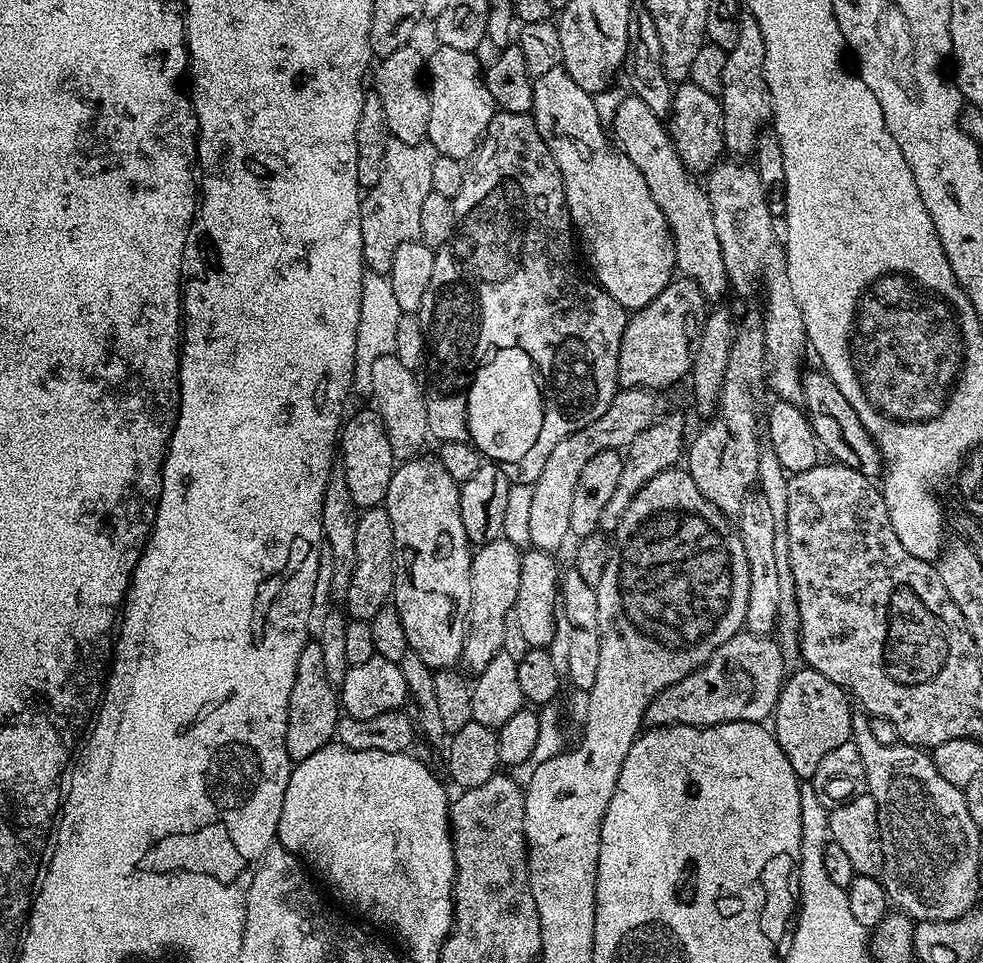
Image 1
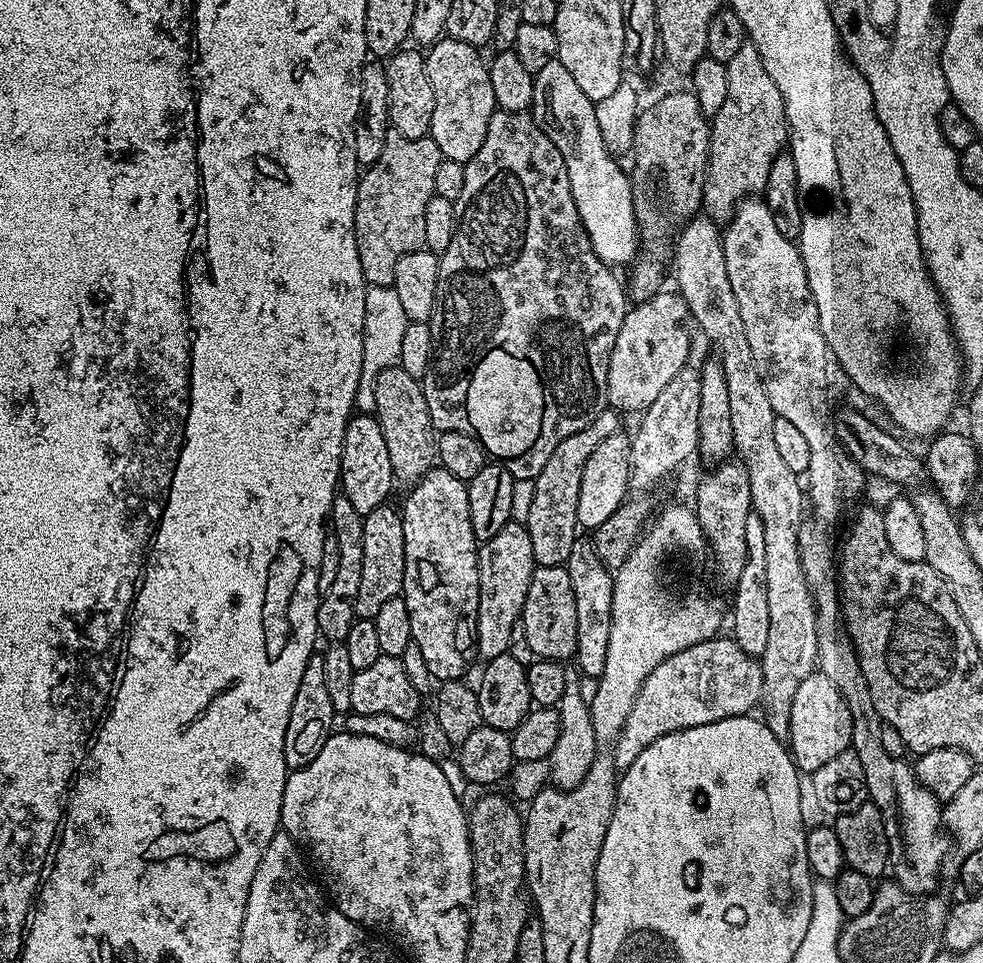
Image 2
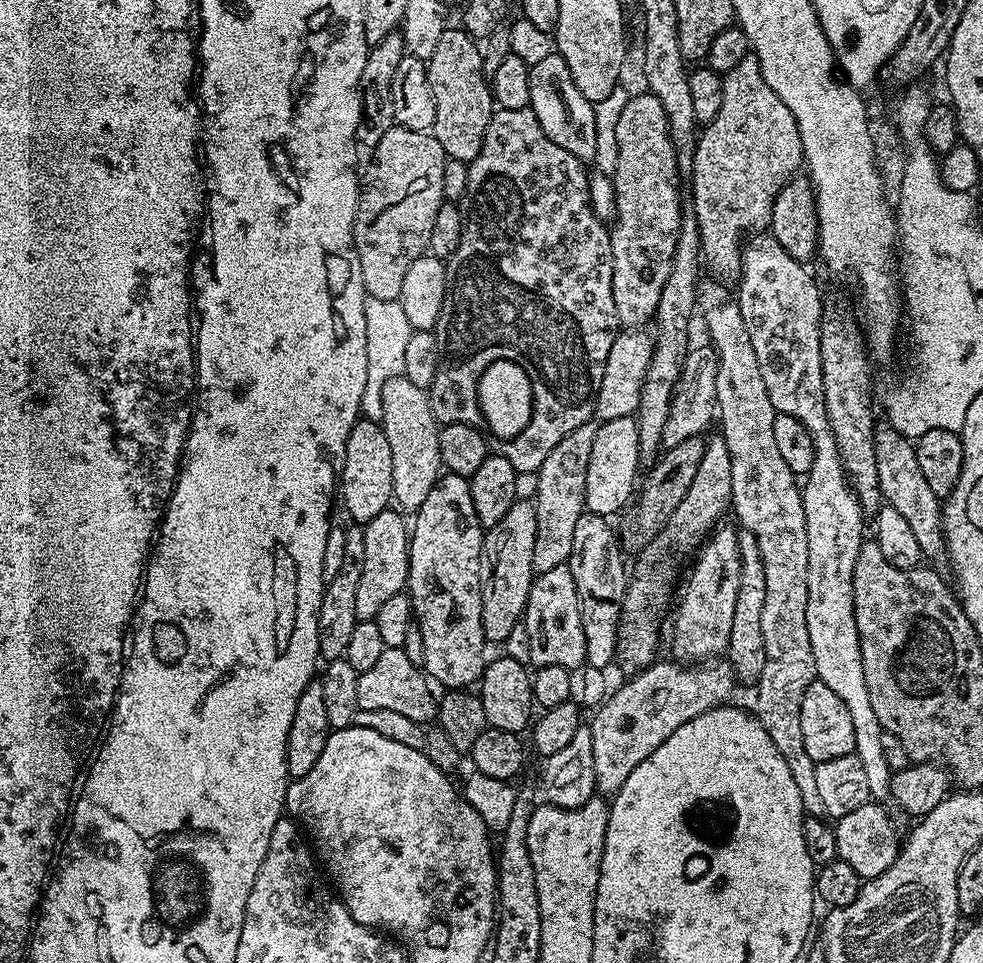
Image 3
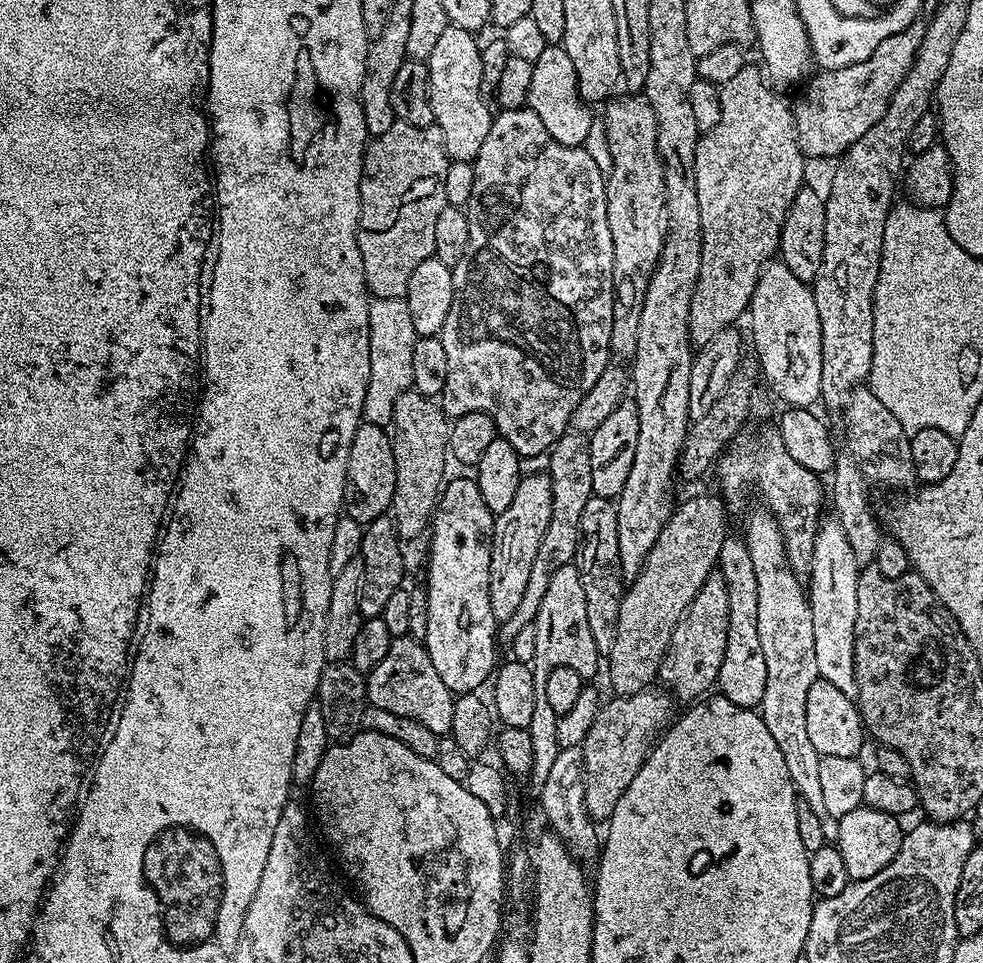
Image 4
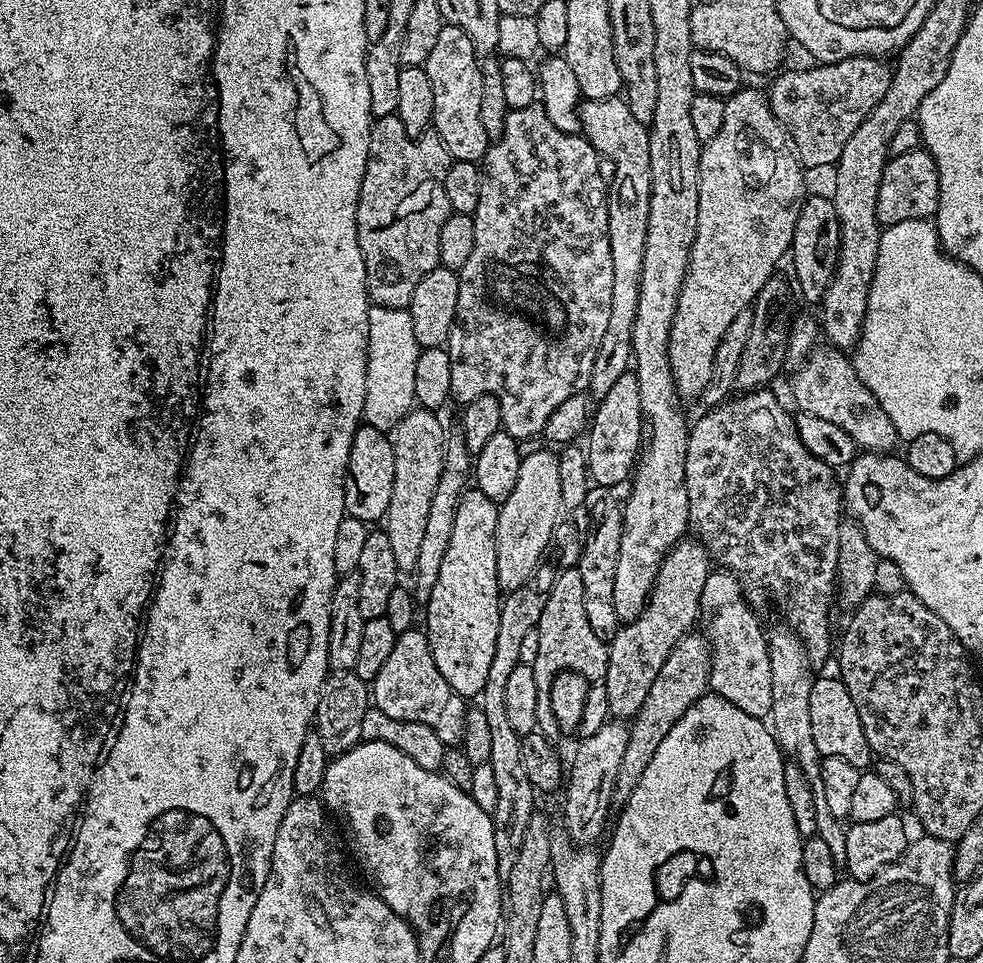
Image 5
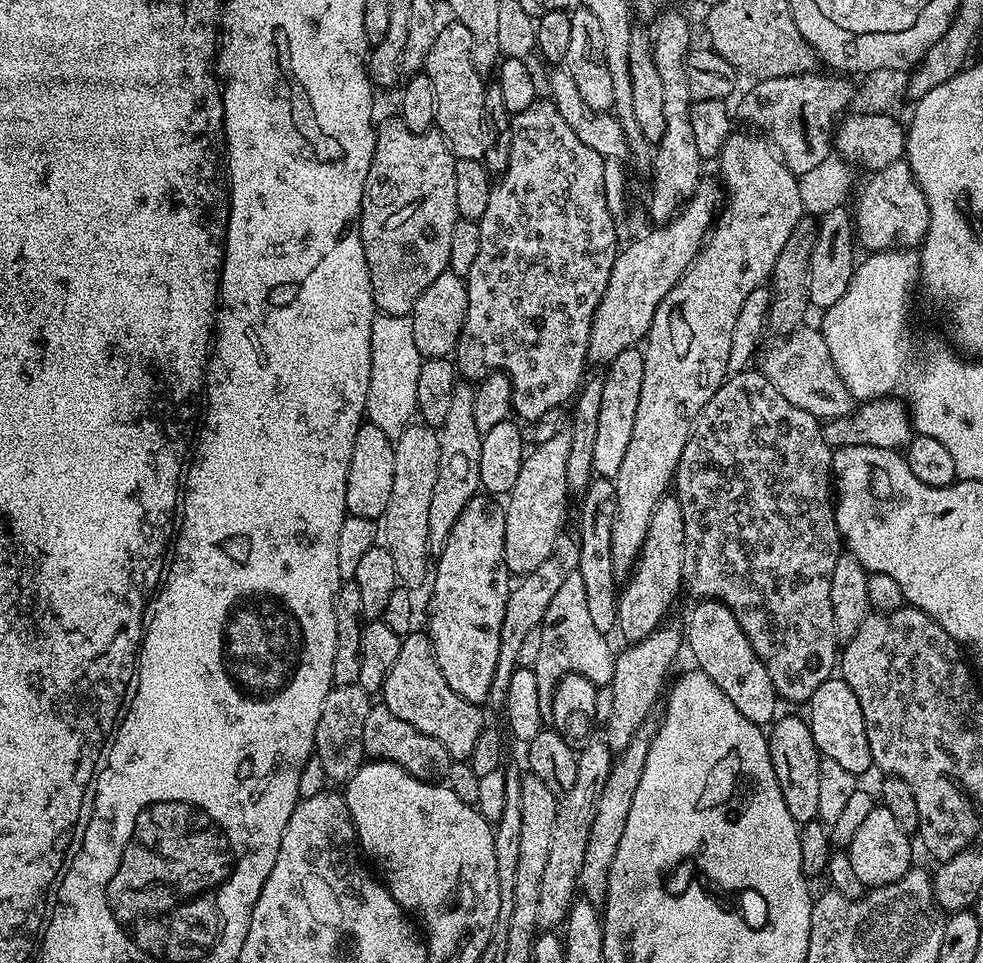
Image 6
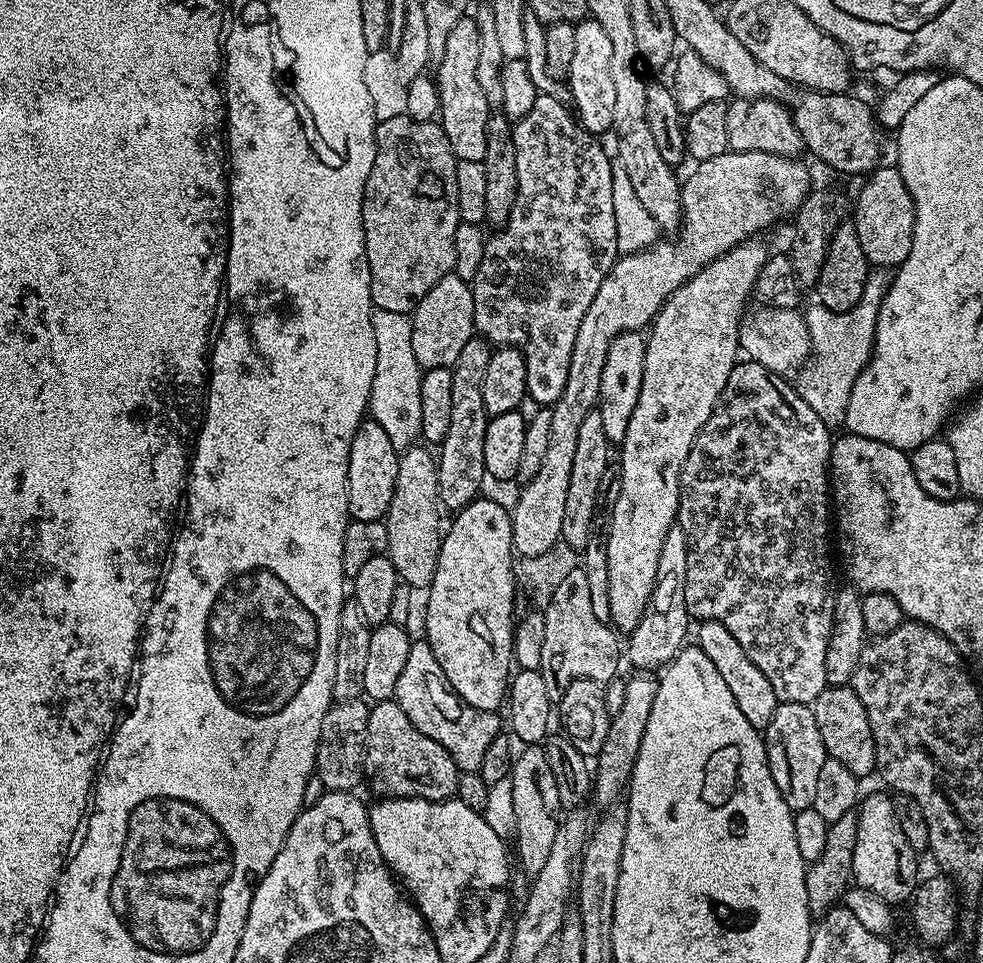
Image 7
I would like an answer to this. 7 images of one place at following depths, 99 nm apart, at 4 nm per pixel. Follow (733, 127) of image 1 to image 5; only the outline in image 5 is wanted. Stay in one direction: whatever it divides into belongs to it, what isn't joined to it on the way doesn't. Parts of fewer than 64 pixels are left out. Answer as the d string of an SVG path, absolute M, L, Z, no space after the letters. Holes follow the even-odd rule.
M748 86L741 87L740 91L724 100L726 115L722 118L722 127L714 138L710 138L708 144L700 149L700 169L698 170L698 230L694 238L694 246L690 250L688 259L688 273L682 282L682 290L678 294L678 306L674 310L674 322L670 326L670 342L668 343L668 357L670 358L670 370L674 374L676 391L681 397L699 397L708 389L714 374L714 362L718 354L718 342L722 342L722 334L726 334L726 326L738 318L738 314L749 311L750 305L755 301L756 295L766 286L766 282L777 271L780 259L789 255L792 239L794 238L794 226L798 222L798 214L802 214L802 206L806 199L804 192L805 169L802 167L790 141L787 132L780 124L779 118L772 112L768 105L768 97L763 91L755 92Z

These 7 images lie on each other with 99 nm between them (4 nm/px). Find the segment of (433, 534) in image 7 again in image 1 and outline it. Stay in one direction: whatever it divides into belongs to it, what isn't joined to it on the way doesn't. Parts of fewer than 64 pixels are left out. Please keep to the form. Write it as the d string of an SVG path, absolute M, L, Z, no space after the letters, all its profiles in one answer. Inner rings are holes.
M395 354L386 358L378 358L374 362L374 370L370 370L372 383L371 403L376 413L386 426L386 438L390 442L390 450L397 461L413 459L421 455L424 439L429 439L428 415L424 401L424 388L416 381L417 373L411 368L402 366Z

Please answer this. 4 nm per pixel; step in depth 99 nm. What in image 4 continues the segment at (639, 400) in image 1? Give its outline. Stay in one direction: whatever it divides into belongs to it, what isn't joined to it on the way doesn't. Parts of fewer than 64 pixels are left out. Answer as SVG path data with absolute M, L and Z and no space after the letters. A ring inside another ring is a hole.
M567 431L556 439L548 452L550 466L548 477L552 487L552 509L550 510L550 526L546 526L546 534L542 534L542 546L538 546L538 554L534 558L534 566L530 566L530 579L526 582L526 590L522 594L522 603L518 610L510 614L510 618L502 621L498 628L498 640L501 645L510 646L522 626L533 623L542 606L542 598L546 595L546 586L550 586L550 578L554 578L554 570L564 564L571 564L577 559L580 546L580 523L582 509L592 496L592 475L590 474L589 437L583 432Z

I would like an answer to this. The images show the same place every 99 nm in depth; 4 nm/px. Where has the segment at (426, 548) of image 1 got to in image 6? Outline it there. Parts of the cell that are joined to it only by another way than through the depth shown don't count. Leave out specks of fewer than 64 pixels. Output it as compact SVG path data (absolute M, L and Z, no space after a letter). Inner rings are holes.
M477 494L474 498L470 498L470 502L466 502L466 510L462 510L462 514L458 514L458 522L454 522L454 530L450 530L450 538L446 542L442 554L435 561L434 575L430 580L430 585L432 584L432 605L428 608L426 631L428 637L432 639L432 649L436 655L438 666L442 670L442 678L446 678L450 690L454 690L459 696L469 700L471 704L483 705L487 701L490 686L494 682L494 666L498 666L498 634L502 626L502 614L506 614L506 602L510 591L510 583L508 584L510 573L504 561L504 543L506 542L505 511L505 505L499 499L487 494Z

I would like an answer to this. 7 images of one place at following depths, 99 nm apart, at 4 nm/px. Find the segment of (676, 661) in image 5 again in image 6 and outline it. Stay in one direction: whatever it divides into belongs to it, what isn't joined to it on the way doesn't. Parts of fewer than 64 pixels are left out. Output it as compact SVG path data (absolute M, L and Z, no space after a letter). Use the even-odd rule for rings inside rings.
M652 718L638 726L638 734L630 738L630 746L626 746L626 750L622 752L615 753L612 769L606 778L606 786L602 786L602 794L598 794L598 806L594 810L594 823L590 825L590 838L586 842L586 854L582 857L578 885L583 899L589 900L591 904L603 905L608 896L614 854L618 854L618 842L622 842L626 818L630 814L630 805L634 802L634 790L638 790L638 781L642 779L642 769L646 766L646 754L650 754L650 742L654 742L657 727L657 721Z

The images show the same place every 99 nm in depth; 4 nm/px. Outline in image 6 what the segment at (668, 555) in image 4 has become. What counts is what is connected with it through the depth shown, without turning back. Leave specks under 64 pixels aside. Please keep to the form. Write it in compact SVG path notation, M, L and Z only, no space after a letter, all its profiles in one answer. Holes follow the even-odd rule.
M661 626L654 630L646 638L642 638L636 644L628 644L625 652L622 651L616 657L614 674L610 685L614 694L614 703L610 709L610 718L602 725L603 739L613 753L626 750L630 746L630 738L638 734L638 726L646 722L653 715L652 707L659 705L662 693L669 679L668 667L676 660L680 648L682 652L682 632L676 628ZM668 676L668 677L667 677ZM664 679L665 684L664 684ZM661 691L661 692L660 692ZM660 700L660 701L659 701Z

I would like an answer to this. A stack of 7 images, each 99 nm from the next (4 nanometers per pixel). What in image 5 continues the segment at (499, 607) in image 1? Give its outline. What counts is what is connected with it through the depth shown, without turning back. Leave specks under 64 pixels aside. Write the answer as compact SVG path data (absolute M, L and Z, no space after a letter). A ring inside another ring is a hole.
M532 452L523 457L518 466L518 482L514 490L499 505L496 527L496 557L498 558L498 586L501 593L518 590L540 567L548 546L558 531L556 523L562 513L562 478L558 475L559 455L552 452Z

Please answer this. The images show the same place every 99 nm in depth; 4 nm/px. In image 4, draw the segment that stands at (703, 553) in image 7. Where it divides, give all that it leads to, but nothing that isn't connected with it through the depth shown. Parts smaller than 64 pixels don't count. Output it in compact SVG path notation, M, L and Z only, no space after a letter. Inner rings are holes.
M779 431L760 432L749 440L743 440L729 447L715 465L715 475L720 475L719 491L728 497L740 496L743 492L756 488L764 503L761 505L776 517L778 526L784 531L784 546L788 549L790 566L797 576L807 577L812 570L814 542L822 519L820 507L823 504L825 507L826 504L825 485L824 488L820 485L821 477L817 473L794 462L794 457L786 450L786 446L782 446Z

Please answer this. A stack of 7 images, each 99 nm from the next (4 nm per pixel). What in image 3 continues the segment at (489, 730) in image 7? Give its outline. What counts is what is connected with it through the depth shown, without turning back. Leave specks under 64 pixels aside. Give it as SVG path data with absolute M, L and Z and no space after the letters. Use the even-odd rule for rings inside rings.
M385 648L378 663L358 675L358 709L394 710L406 718L414 718L414 722L427 725L436 720L438 707L437 697L432 697L431 687L433 685L421 665L410 662L403 648Z

